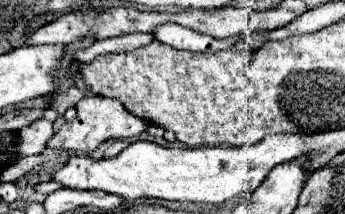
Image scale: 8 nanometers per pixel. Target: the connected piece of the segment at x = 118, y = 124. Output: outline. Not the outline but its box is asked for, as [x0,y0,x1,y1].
[46,95,150,153]

